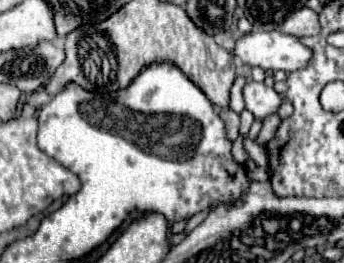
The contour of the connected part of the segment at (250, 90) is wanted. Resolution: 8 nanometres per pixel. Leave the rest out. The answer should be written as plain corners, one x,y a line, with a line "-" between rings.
248,80
248,84
244,86
244,100
246,100
246,108
258,118
264,120
270,114
276,114
282,98
278,96
278,92
274,88
268,88
266,84
258,84
254,80

